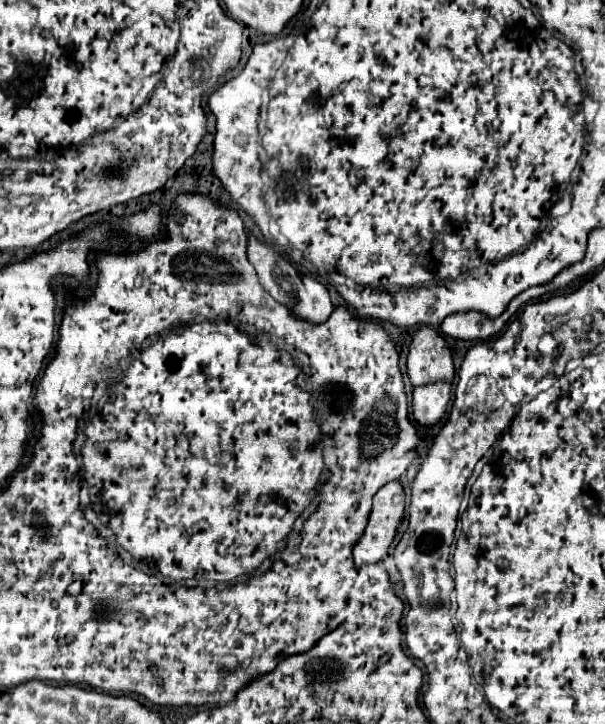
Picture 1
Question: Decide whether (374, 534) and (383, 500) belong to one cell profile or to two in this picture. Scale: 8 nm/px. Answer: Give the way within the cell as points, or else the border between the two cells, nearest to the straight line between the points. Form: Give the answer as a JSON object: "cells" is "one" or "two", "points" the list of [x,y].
{"cells":"one","points":[[382,515]]}

